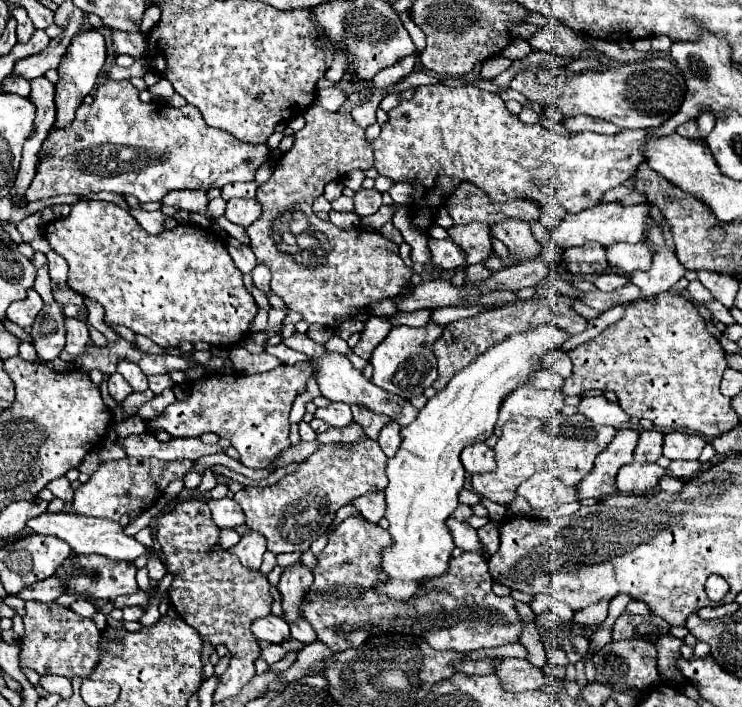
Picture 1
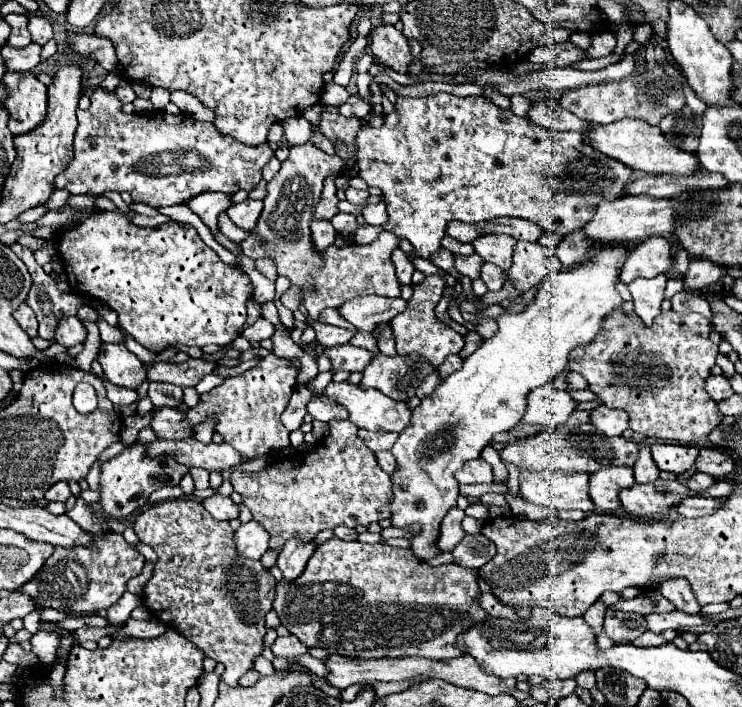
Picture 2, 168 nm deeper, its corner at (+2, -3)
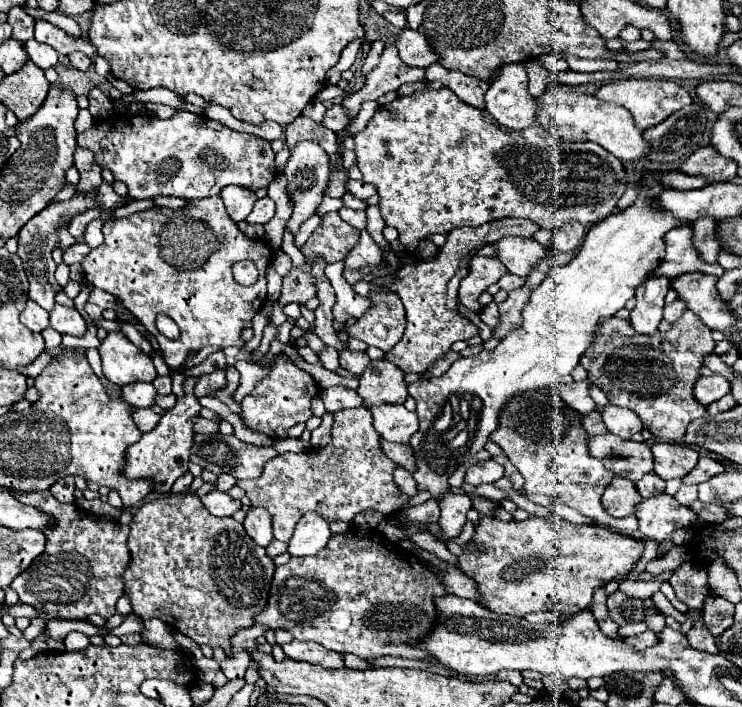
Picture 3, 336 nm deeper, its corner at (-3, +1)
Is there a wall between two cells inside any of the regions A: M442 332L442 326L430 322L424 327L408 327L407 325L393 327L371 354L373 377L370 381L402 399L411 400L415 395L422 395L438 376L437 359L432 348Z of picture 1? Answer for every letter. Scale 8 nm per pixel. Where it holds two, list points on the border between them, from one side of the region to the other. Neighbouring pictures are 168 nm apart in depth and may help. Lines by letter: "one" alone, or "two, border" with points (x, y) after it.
A: one

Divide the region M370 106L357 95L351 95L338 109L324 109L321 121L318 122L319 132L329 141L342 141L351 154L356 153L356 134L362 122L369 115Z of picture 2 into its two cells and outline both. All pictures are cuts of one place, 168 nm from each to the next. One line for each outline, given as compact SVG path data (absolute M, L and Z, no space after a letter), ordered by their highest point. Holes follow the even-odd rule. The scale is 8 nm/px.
M351 95L346 102L338 106L339 114L344 118L357 118L358 120L365 120L369 115L370 106L363 102L357 95Z
M324 109L321 121L318 122L319 132L329 141L342 141L351 154L356 153L356 134L362 127L363 120L344 118L336 109Z

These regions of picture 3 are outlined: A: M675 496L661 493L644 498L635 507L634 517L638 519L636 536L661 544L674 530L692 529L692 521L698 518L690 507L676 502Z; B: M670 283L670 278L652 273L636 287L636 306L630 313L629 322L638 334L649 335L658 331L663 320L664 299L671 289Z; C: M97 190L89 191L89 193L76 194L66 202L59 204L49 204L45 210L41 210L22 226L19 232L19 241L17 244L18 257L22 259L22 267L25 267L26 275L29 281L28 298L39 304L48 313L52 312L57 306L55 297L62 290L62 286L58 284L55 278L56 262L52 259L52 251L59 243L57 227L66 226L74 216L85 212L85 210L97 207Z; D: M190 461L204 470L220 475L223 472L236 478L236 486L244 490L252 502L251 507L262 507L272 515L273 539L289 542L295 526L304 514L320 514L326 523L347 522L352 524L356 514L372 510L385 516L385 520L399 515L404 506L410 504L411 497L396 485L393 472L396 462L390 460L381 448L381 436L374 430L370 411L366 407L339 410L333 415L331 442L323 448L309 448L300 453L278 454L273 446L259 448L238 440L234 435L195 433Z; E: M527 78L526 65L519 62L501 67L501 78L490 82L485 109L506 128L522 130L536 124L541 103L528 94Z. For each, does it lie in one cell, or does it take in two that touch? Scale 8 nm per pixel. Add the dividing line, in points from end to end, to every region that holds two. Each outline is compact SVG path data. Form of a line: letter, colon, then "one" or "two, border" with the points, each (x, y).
A: one
B: one
C: one
D: two, border (278, 455), (272, 457), (255, 477), (237, 479)
E: one

